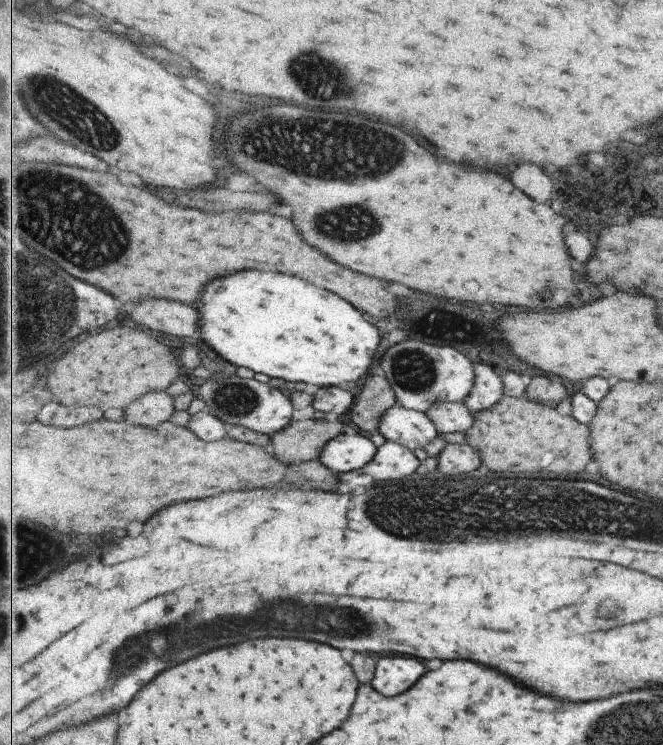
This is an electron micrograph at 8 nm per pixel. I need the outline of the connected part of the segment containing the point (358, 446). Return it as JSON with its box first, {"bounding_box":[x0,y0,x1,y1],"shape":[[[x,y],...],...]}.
{"bounding_box":[319,433,377,474],"shape":[[[342,433],[323,448],[319,460],[333,472],[345,474],[370,462],[377,450],[367,436]]]}

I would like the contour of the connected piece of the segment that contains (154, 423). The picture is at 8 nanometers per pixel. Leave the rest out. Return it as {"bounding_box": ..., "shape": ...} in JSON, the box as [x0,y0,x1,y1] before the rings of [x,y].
{"bounding_box":[127,391,175,428],"shape":[[[157,391],[155,394],[143,396],[141,400],[135,400],[127,408],[127,420],[139,426],[157,428],[159,424],[171,420],[175,414],[175,402],[173,397],[165,391]]]}

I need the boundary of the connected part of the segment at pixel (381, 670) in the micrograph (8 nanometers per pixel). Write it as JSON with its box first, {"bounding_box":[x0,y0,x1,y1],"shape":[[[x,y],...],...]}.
{"bounding_box":[373,656,427,696],"shape":[[[385,656],[377,662],[373,686],[385,696],[397,696],[419,682],[427,672],[425,664],[411,656]]]}

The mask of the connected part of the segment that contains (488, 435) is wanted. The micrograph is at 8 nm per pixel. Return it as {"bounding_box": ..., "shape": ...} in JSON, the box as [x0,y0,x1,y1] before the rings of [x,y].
{"bounding_box":[464,395,593,474],"shape":[[[504,395],[489,410],[474,413],[475,424],[464,433],[466,442],[481,455],[481,462],[493,472],[513,474],[581,474],[593,460],[589,450],[591,428],[573,416],[563,416],[555,407],[531,402],[525,397]]]}

